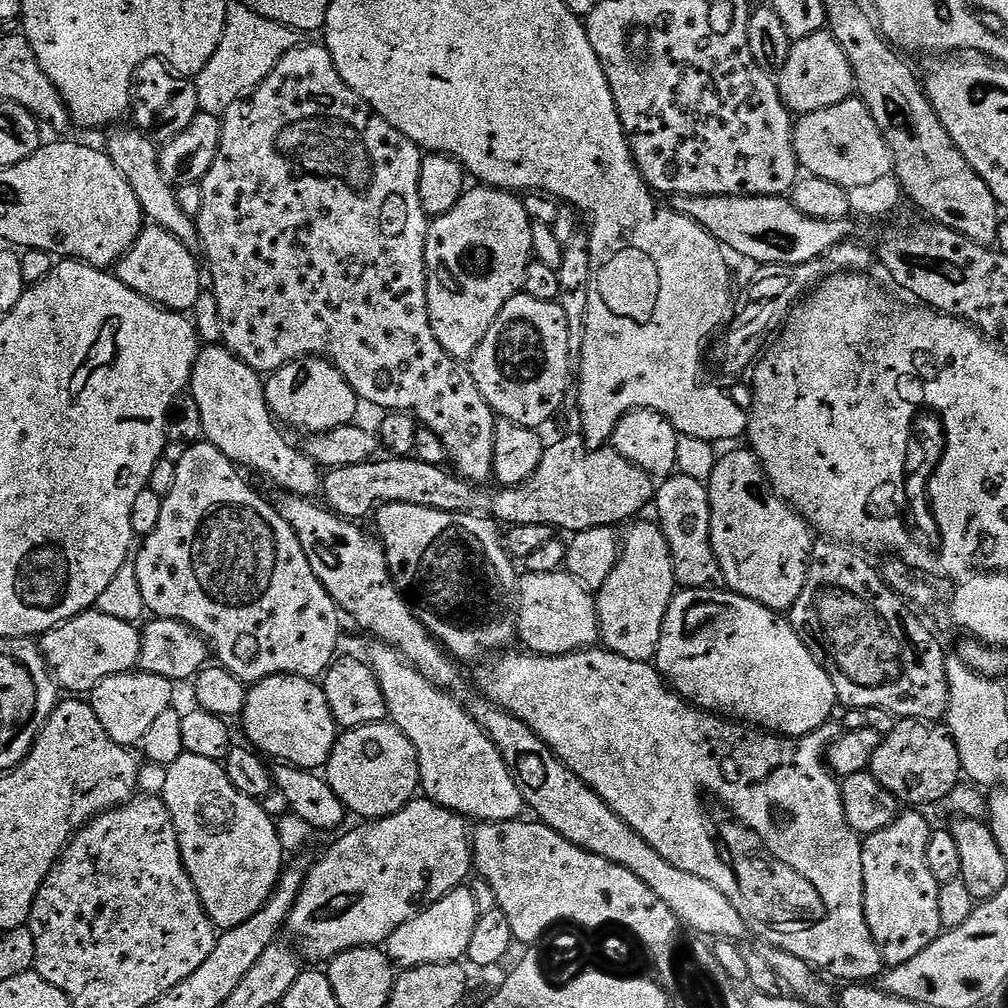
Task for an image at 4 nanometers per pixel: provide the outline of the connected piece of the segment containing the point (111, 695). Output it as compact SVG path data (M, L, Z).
M133 670L102 678L90 693L90 703L94 714L98 714L98 722L102 722L102 730L106 730L114 742L125 746L139 745L158 714L173 707L172 688L171 680L143 670Z

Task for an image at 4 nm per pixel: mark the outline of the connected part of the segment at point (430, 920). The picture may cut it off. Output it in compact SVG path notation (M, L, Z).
M461 886L440 900L432 900L423 910L410 917L386 941L386 951L397 969L407 970L423 964L454 964L468 955L470 937L480 917L471 887Z

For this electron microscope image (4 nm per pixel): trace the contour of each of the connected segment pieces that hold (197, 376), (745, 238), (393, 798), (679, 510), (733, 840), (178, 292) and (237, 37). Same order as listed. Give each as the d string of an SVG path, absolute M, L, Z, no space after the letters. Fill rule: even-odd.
M223 343L201 347L194 362L190 394L202 414L203 439L241 469L253 468L260 475L269 476L281 493L315 497L322 488L322 469L303 447L288 444L280 433L281 425L266 402L264 386L261 373L246 366Z
M672 196L670 204L686 218L698 222L698 226L705 228L729 253L737 252L756 264L764 264L763 266L810 262L810 258L818 258L826 254L826 250L838 246L844 240L851 240L854 236L851 219L819 220L807 216L792 205L791 199L783 196Z
M391 722L367 724L341 731L326 765L330 790L338 794L345 809L365 821L381 820L402 810L417 799L420 787L420 763L414 742Z
M681 474L661 479L656 490L655 508L655 519L668 543L677 585L681 589L719 585L722 577L712 545L712 511L707 483Z
M600 646L561 656L535 654L519 656L512 651L493 655L479 665L481 668L476 672L476 688L480 692L477 693L483 699L496 704L502 711L509 712L514 718L526 722L526 726L530 726L530 730L534 730L538 738L542 738L545 744L552 747L552 753L563 764L567 764L570 770L574 770L574 774L578 774L582 782L589 784L608 803L610 810L614 810L614 814L622 818L622 822L626 822L639 836L646 838L646 842L650 842L650 846L654 846L654 850L658 850L658 854L662 854L666 862L678 866L678 870L686 870L686 874L694 874L718 886L718 890L722 890L722 894L730 898L734 910L742 914L745 929L751 935L753 932L754 935L761 936L765 940L763 942L765 945L786 950L794 954L794 958L802 958L813 968L827 974L833 981L872 982L875 981L872 980L875 976L876 979L883 977L886 965L874 942L874 934L870 934L870 926L866 922L864 913L864 879L862 878L864 846L861 837L849 826L846 819L844 799L840 793L841 781L826 763L826 753L830 745L840 737L841 725L829 722L805 736L781 736L743 722L733 722L731 719L705 712L703 708L689 704L683 696L677 696L651 663L634 662Z
M148 226L140 233L132 249L120 259L119 264L115 265L114 274L123 284L130 286L130 290L142 294L147 300L153 300L161 308L168 308L171 312L188 314L195 309L202 291L202 285L200 285L202 268L201 265L200 268L196 265L196 260L192 256L195 256L193 249L182 246L182 242L178 242L178 238L174 238L174 234L155 226Z
M239 2L229 3L222 42L218 42L214 58L210 58L210 62L206 62L206 66L202 66L194 76L200 111L223 114L236 100L247 97L265 80L270 70L274 70L276 63L290 50L299 48L301 43L301 35L293 28L262 18Z

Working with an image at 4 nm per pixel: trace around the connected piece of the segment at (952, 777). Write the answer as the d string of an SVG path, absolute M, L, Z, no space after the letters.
M907 718L897 719L893 730L882 737L878 750L874 750L870 771L872 776L878 778L878 782L882 782L882 786L886 786L886 790L890 790L890 794L894 794L894 798L904 806L939 805L962 780L958 746L952 741L947 727L940 722Z

